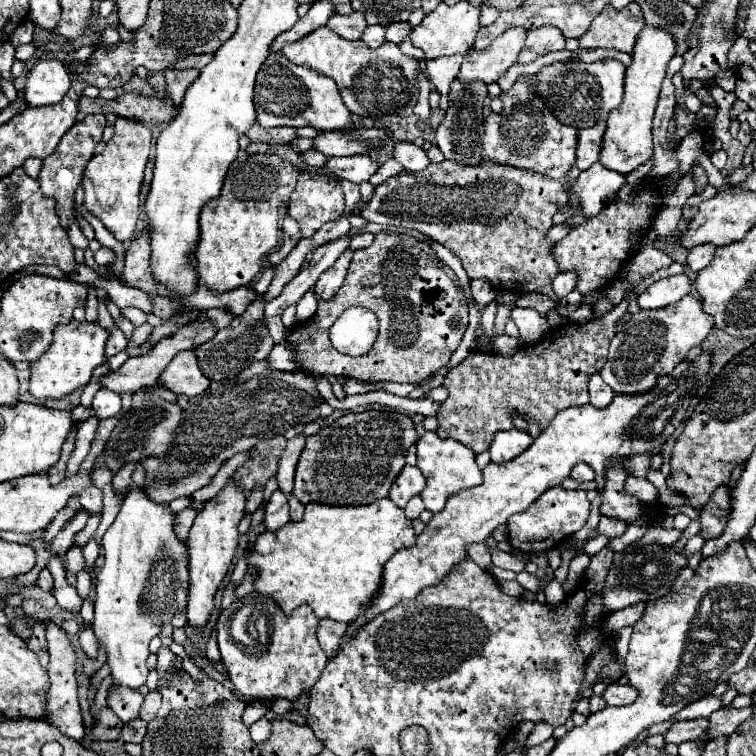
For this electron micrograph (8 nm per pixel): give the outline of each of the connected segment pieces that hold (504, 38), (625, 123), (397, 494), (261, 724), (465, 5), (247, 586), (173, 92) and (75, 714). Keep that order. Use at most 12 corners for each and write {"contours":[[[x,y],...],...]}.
{"contours":[[[507,30],[487,50],[463,56],[463,86],[485,84],[515,64],[525,30]],[[643,28],[599,162],[623,174],[653,154],[651,120],[675,40]],[[405,466],[389,498],[405,508],[409,498],[421,494],[425,476],[415,466]],[[267,718],[253,722],[253,742],[265,742],[271,732]],[[443,2],[413,28],[425,58],[467,54],[481,10]],[[248,568],[243,582],[236,588],[236,600],[254,591],[255,570]],[[167,70],[167,92],[177,106],[199,70]],[[47,626],[51,688],[45,720],[65,736],[85,736],[73,646]]]}

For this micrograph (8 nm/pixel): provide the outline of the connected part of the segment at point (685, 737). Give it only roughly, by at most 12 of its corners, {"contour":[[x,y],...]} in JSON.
{"contour":[[709,720],[675,722],[665,742],[697,742],[707,736]]}

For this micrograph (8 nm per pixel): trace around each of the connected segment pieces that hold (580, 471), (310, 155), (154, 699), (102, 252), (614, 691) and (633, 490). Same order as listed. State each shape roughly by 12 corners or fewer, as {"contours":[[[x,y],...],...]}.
{"contours":[[[587,464],[575,466],[571,478],[575,482],[589,482],[595,472]],[[317,150],[301,152],[301,160],[309,170],[317,170],[327,162]],[[159,690],[145,696],[139,718],[151,722],[163,698]],[[101,246],[95,252],[99,266],[109,266],[115,262],[115,252]],[[619,682],[601,696],[607,706],[625,706],[637,698],[635,688]],[[629,476],[625,494],[651,504],[659,496],[645,478]]]}

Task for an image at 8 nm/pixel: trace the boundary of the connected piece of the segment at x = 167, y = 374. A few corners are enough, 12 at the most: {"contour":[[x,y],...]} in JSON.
{"contour":[[195,350],[179,352],[159,382],[175,394],[197,396],[211,384]]}

